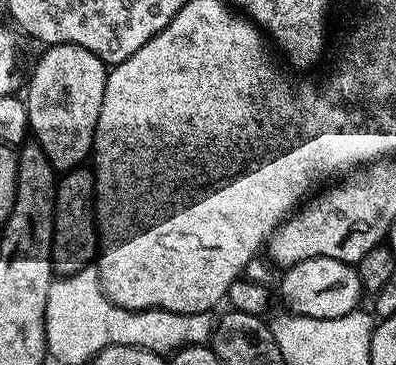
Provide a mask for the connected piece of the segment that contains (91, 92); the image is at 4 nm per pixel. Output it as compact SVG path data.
M77 44L48 46L42 52L25 93L29 130L56 171L66 172L86 163L92 153L109 70L93 52Z

